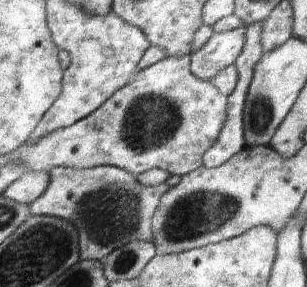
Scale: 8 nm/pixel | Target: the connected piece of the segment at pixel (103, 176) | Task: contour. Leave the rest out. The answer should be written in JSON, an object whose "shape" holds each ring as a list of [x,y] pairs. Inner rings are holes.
{"shape":[[[112,165],[96,168],[54,168],[48,192],[31,204],[32,214],[59,217],[80,230],[81,260],[105,261],[112,252],[134,240],[156,240],[154,218],[162,198],[180,180],[171,177],[158,186],[142,186],[138,175]]]}

